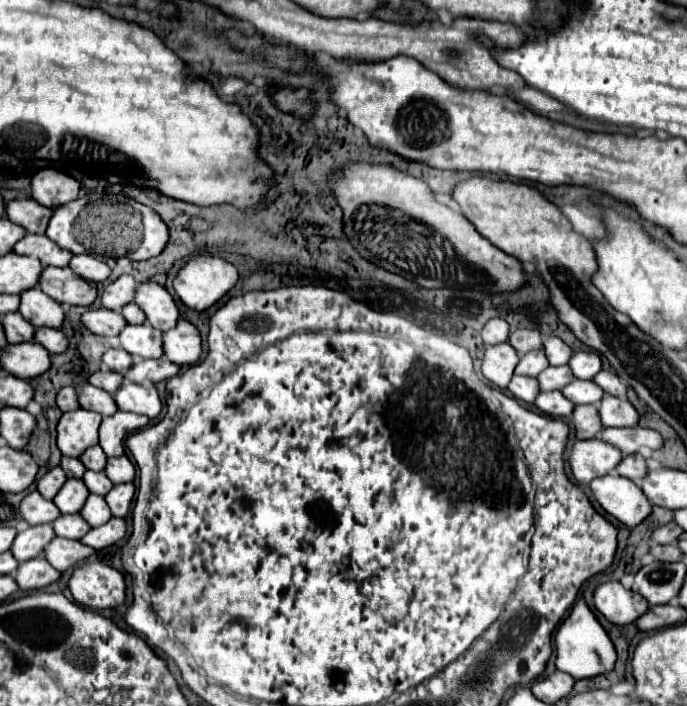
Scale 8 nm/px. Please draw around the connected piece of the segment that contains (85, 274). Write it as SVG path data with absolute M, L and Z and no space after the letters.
M78 254L78 256L72 256L70 264L68 264L78 276L90 280L90 282L102 282L110 276L110 268L100 262L98 258L90 256L90 254Z

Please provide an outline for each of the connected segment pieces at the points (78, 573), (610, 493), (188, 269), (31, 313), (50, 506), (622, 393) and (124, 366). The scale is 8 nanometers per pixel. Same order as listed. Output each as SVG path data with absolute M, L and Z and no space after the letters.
M82 562L74 568L68 588L86 608L114 608L126 598L124 576L104 562Z
M606 474L590 482L596 502L628 528L638 526L652 510L652 504L642 494L640 486L618 474Z
M196 254L180 268L174 278L174 290L192 310L206 310L216 304L238 282L236 268L210 254Z
M38 288L24 290L20 294L20 308L18 312L22 314L24 320L28 320L32 326L50 326L50 328L60 328L64 320L64 310L58 302L42 294Z
M38 490L30 492L22 502L20 502L20 514L22 518L34 526L34 524L46 524L46 522L54 522L54 518L58 518L60 510L56 508L56 504L52 500L46 500L38 494Z
M600 370L600 372L594 376L594 382L596 382L606 394L612 394L612 396L618 396L618 398L626 398L626 384L622 384L620 378L618 378L612 370Z
M106 350L104 352L104 356L102 356L102 364L108 368L108 370L112 370L112 372L120 372L120 374L124 374L128 368L130 368L130 362L134 362L132 360L132 356L126 352L126 350Z

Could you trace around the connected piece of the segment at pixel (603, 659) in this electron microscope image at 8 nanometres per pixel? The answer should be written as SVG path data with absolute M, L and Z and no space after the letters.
M578 600L570 612L570 616L560 624L556 636L556 668L562 672L568 672L574 680L592 678L604 672L610 672L616 662L616 650L602 628L602 624L596 620L592 610L586 606L584 600Z

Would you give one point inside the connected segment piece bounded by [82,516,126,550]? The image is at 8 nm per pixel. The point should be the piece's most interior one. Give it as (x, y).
(101, 536)

